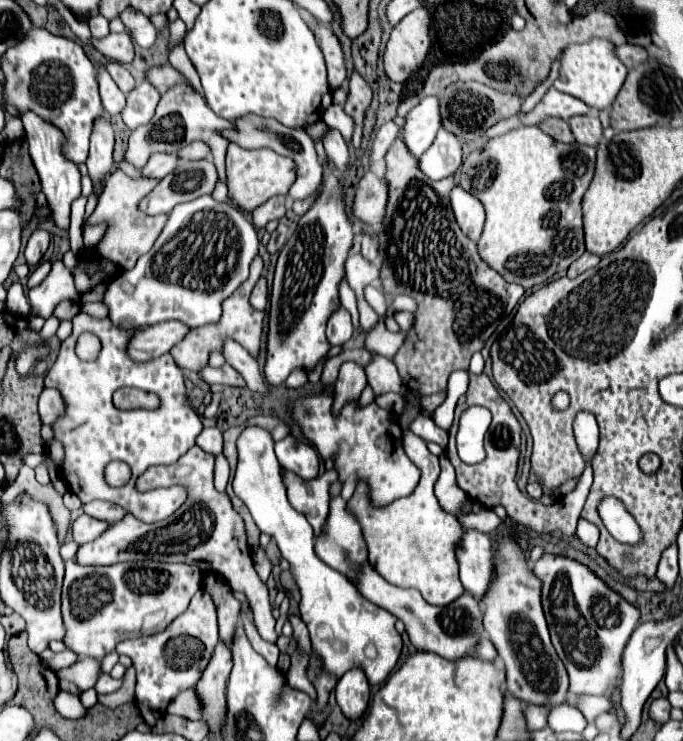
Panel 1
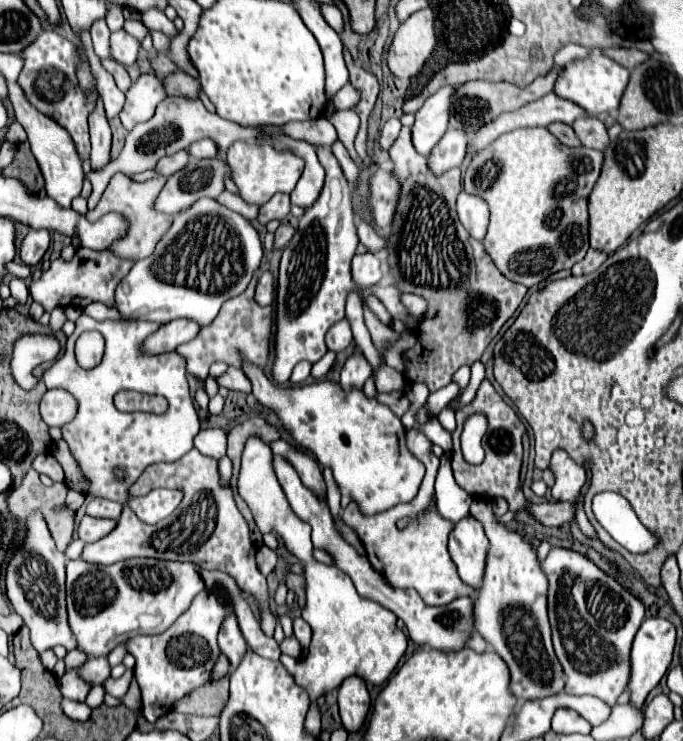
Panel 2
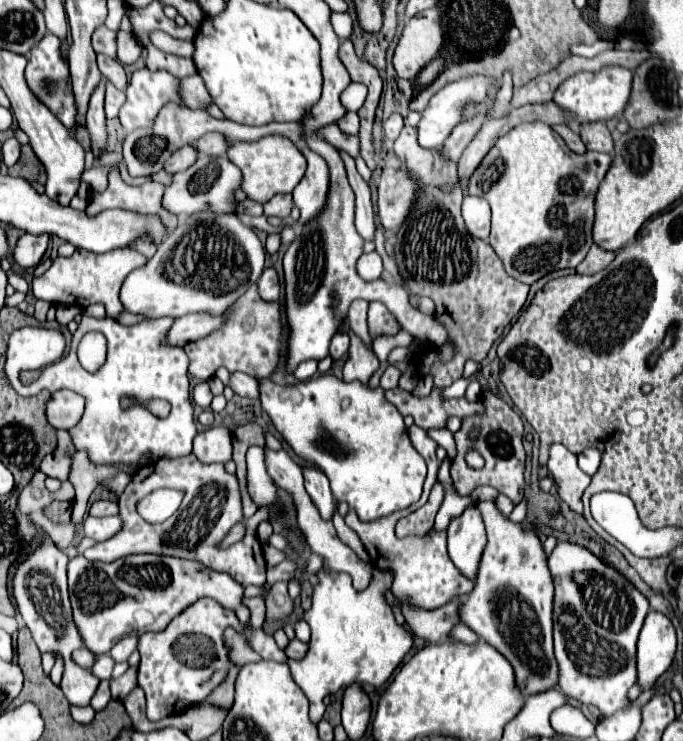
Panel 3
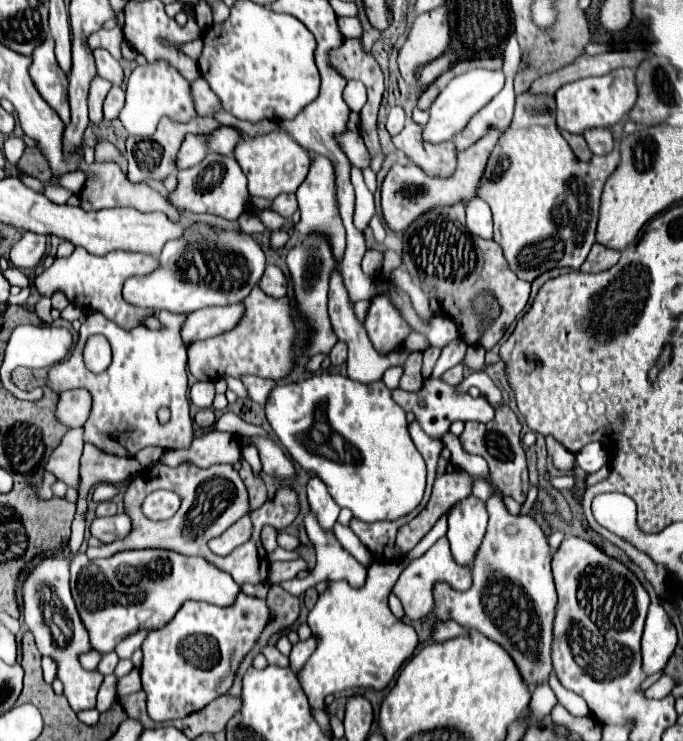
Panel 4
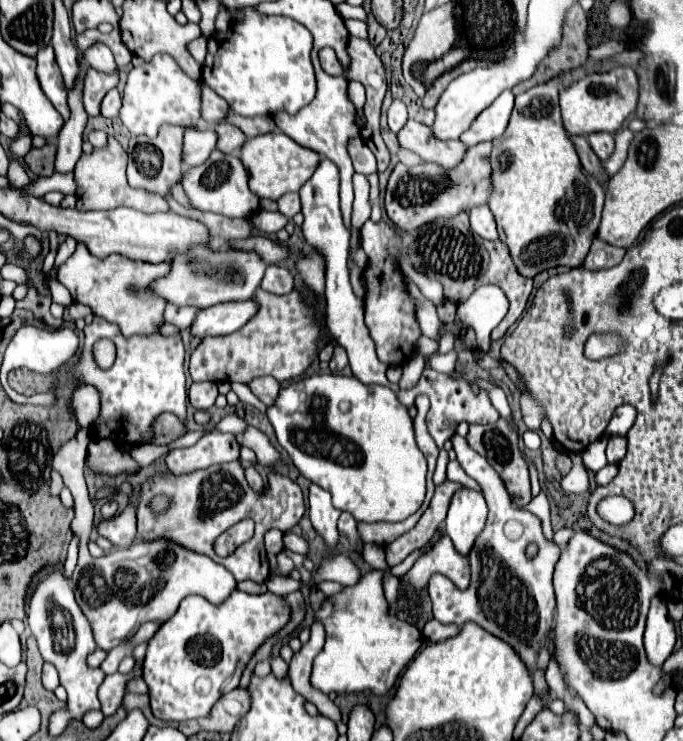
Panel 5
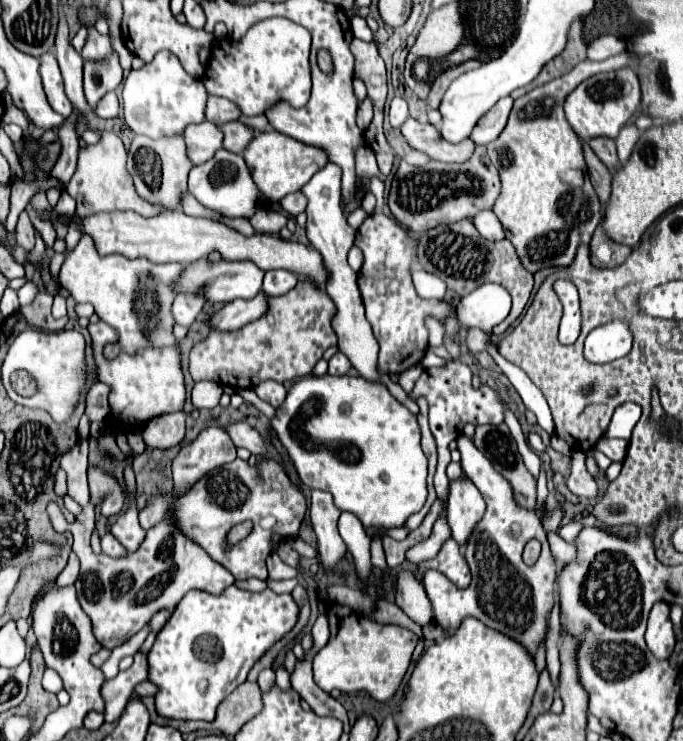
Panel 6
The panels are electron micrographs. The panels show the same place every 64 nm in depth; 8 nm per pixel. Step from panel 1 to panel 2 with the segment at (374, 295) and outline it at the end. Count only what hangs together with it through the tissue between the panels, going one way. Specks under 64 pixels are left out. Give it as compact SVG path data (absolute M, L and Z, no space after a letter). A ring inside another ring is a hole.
M368 296L368 300L366 300L366 304L370 306L370 310L388 326L390 324L390 316L388 316L388 310L384 308L384 304L378 300L378 298L374 298L374 296Z

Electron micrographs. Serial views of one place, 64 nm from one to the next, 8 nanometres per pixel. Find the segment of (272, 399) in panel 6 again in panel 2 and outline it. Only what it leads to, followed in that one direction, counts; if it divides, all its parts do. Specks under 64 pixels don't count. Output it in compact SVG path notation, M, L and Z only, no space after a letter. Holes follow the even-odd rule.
M228 366L228 370L222 376L218 376L216 382L218 382L218 386L224 386L228 390L238 390L238 392L244 392L244 394L252 392L252 386L246 380L244 372L240 372L240 368L234 368L234 366Z

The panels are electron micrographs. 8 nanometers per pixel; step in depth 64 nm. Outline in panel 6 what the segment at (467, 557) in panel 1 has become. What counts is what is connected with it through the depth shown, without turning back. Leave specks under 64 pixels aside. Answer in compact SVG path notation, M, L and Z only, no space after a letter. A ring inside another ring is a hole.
M468 478L450 482L446 520L450 526L452 538L460 546L466 546L476 524L482 520L484 512L486 512L486 502L480 490Z

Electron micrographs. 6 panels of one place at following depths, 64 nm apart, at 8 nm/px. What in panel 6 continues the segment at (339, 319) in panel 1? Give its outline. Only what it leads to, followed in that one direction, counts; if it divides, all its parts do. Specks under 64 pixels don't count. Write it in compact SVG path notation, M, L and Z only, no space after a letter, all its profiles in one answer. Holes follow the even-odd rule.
M336 352L330 360L330 368L328 368L328 374L332 376L344 376L348 370L350 370L350 360L342 354L342 352Z

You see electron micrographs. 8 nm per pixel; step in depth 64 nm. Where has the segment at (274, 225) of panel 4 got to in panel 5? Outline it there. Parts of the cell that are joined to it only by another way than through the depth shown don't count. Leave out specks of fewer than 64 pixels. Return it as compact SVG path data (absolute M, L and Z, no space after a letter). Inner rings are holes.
M256 210L252 214L252 220L254 220L256 228L264 234L274 234L288 224L288 218L280 216L280 212L266 212L266 210Z

